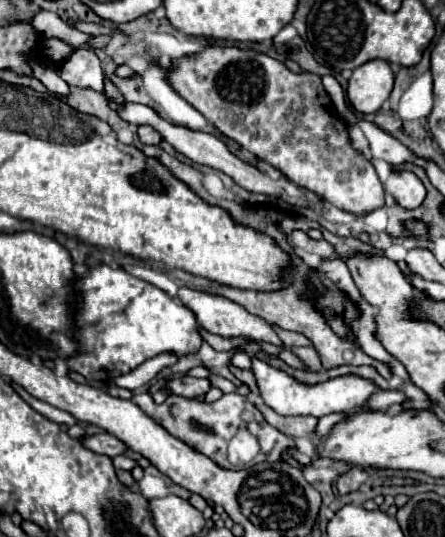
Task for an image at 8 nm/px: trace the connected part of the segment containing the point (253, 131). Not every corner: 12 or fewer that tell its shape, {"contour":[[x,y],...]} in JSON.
{"contour":[[207,45],[167,83],[351,213],[383,207],[319,75]]}

